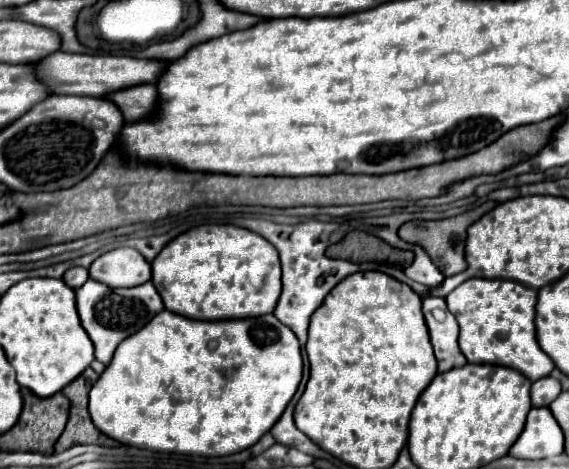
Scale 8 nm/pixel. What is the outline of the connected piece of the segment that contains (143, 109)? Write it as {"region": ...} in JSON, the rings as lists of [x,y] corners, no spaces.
{"region":[[[153,83],[147,85],[133,85],[127,89],[121,89],[117,93],[105,95],[107,101],[115,101],[119,111],[123,113],[125,121],[137,121],[149,117],[149,113],[155,111],[157,105],[157,89]]]}

